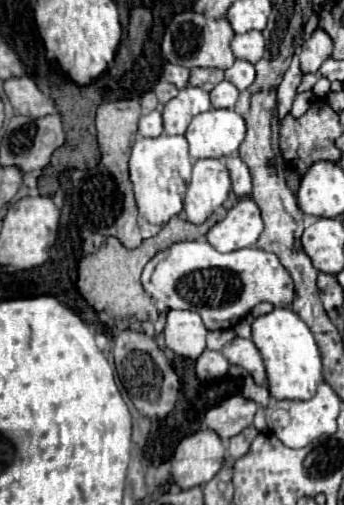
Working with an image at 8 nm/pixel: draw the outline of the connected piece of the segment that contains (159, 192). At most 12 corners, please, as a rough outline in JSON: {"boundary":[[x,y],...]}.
{"boundary":[[185,136],[137,138],[129,174],[139,216],[167,224],[191,178]]}

